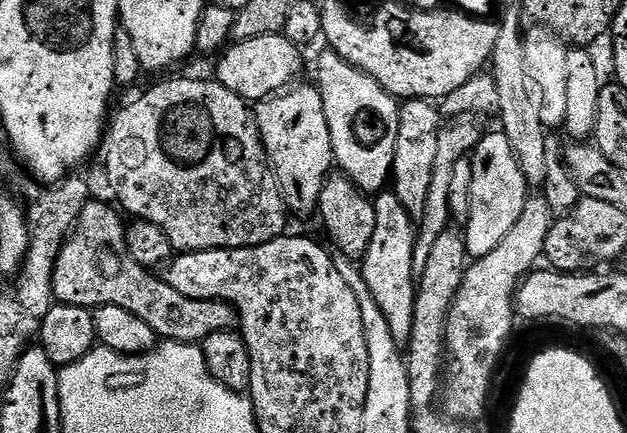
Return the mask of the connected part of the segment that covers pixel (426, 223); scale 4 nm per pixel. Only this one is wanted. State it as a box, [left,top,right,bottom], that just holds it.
[414,114,488,273]

